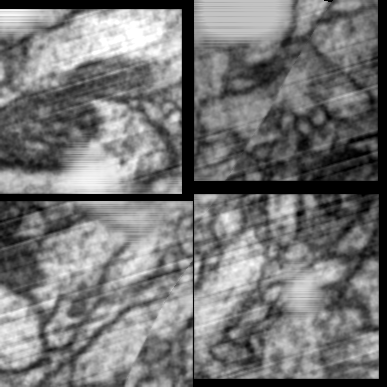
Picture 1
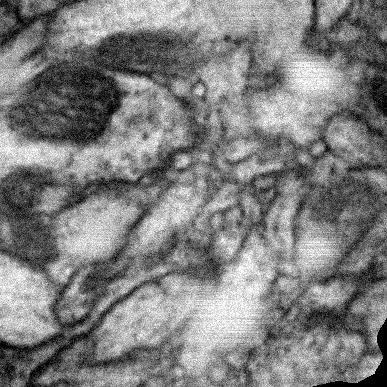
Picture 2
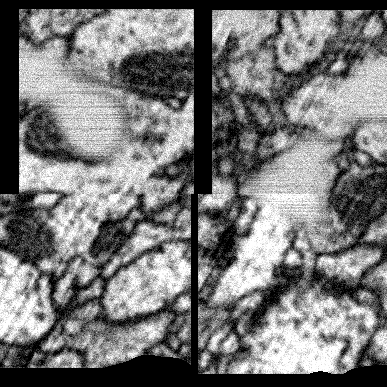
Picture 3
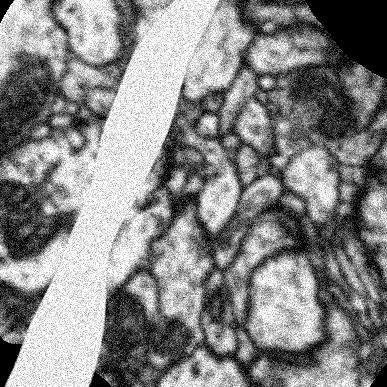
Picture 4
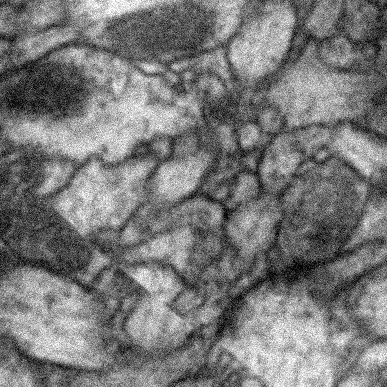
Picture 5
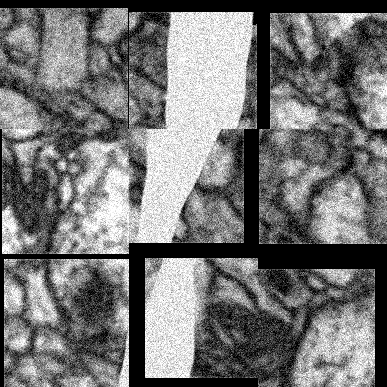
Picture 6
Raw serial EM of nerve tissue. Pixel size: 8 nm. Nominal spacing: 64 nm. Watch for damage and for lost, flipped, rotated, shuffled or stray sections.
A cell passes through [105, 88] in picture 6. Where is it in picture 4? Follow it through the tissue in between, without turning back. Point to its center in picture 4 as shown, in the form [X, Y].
[252, 125]

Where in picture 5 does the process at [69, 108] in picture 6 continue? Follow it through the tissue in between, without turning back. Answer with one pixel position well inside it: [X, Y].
[271, 123]

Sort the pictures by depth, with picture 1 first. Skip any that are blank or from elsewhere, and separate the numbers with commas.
1, 2, 3, 4, 5, 6

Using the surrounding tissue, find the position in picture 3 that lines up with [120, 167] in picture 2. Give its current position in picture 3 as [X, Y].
[131, 190]

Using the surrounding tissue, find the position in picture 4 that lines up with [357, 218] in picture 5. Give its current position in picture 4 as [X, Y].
[347, 98]

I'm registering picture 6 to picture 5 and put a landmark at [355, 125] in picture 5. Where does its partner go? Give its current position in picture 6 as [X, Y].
[90, 26]

